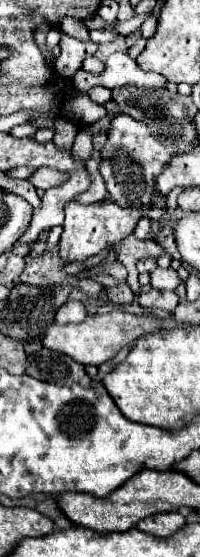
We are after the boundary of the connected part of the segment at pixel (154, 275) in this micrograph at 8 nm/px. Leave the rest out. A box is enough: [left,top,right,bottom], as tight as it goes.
[150,268,180,290]

